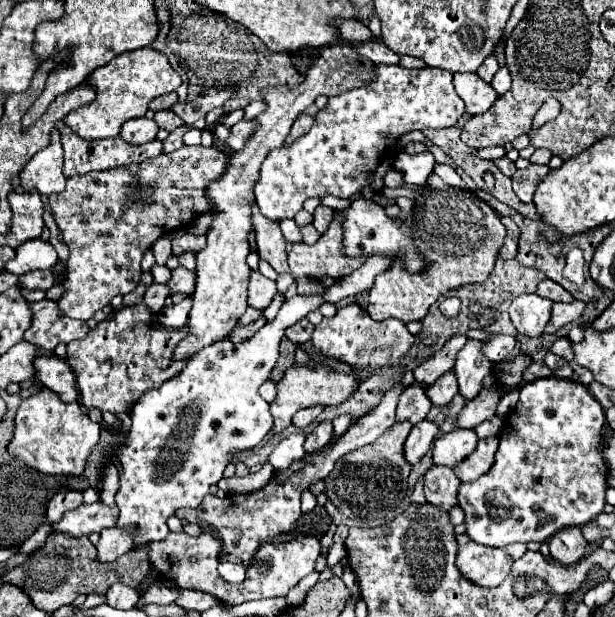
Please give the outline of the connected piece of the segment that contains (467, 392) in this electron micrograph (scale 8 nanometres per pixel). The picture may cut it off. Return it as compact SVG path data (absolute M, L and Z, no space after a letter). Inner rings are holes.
M469 339L465 343L465 347L459 351L459 355L455 359L455 367L453 367L453 373L457 377L457 385L459 385L459 393L467 401L475 399L475 395L479 395L479 391L483 387L481 385L483 383L483 377L493 367L491 361L483 359L479 347L481 347L479 341Z

